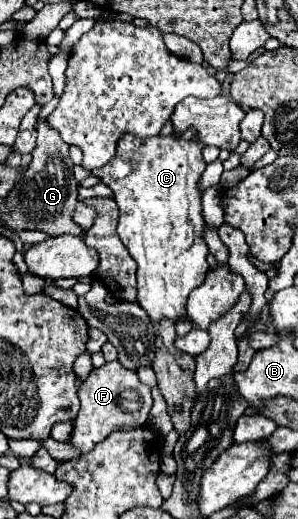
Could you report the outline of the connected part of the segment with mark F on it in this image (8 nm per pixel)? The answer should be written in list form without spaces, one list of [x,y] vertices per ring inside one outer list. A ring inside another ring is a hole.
[[[119,362],[103,364],[95,368],[89,378],[79,388],[81,410],[75,418],[75,428],[71,434],[71,444],[81,452],[91,452],[99,442],[103,442],[113,430],[127,430],[127,426],[143,426],[147,424],[149,410],[153,406],[151,390],[143,384],[135,370],[125,368]]]

